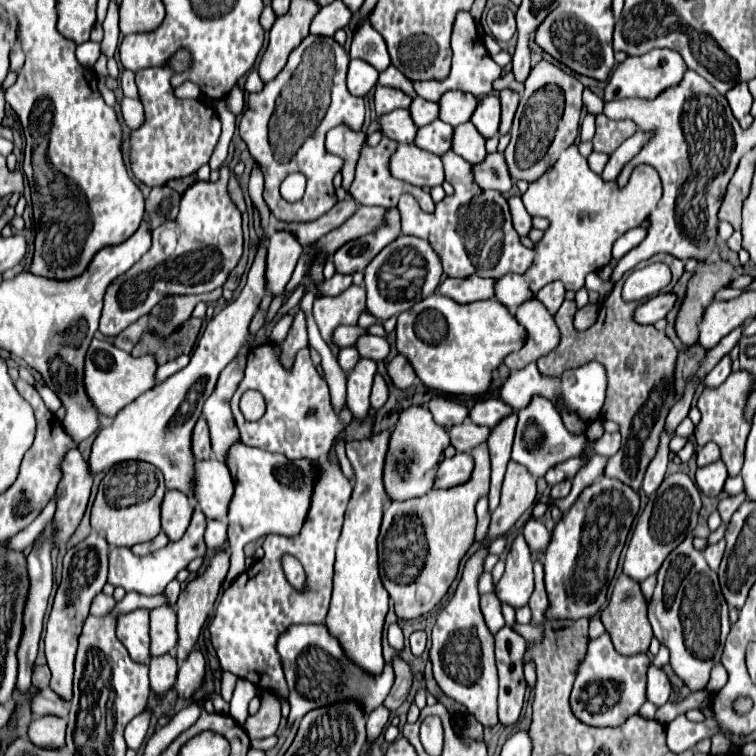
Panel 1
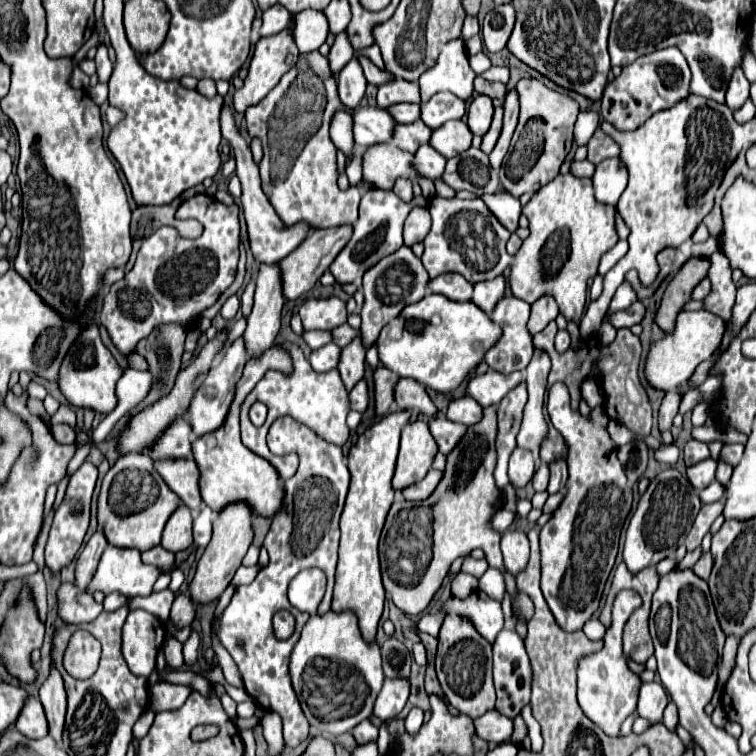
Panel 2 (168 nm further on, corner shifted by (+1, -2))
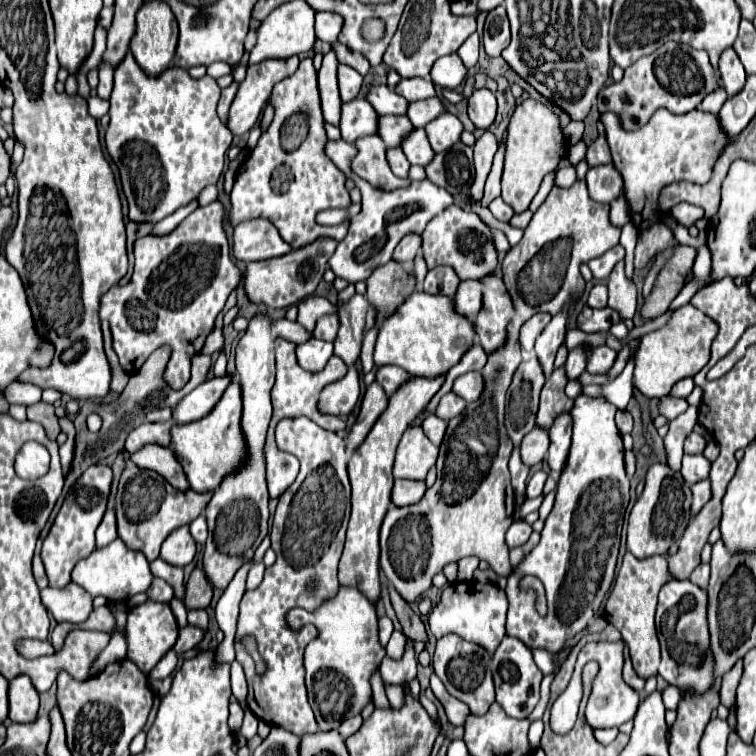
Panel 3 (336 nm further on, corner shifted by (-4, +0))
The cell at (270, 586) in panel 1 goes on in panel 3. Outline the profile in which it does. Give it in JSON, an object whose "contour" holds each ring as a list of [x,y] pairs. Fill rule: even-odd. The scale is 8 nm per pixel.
{"contour":[[[286,417],[286,419],[282,419],[276,425],[276,445],[278,445],[278,449],[298,457],[300,473],[298,473],[296,481],[290,485],[290,489],[280,495],[280,501],[276,507],[276,515],[274,515],[274,523],[272,523],[272,531],[270,531],[270,541],[272,541],[272,549],[276,551],[278,559],[272,567],[266,569],[264,581],[260,583],[260,587],[256,587],[254,591],[246,591],[242,601],[240,601],[238,631],[236,631],[236,639],[234,639],[234,649],[236,649],[236,661],[244,667],[244,673],[248,679],[248,707],[252,709],[252,713],[270,725],[280,725],[280,727],[292,731],[294,735],[304,737],[308,733],[318,731],[314,711],[308,703],[308,695],[306,695],[306,687],[304,687],[304,665],[302,665],[304,647],[316,637],[316,627],[304,625],[300,631],[290,631],[284,615],[294,607],[314,611],[314,609],[318,609],[318,605],[322,605],[324,601],[330,601],[338,593],[338,579],[336,579],[338,559],[342,555],[344,533],[346,533],[346,523],[348,523],[348,513],[350,513],[350,483],[348,483],[348,473],[346,473],[348,457],[346,457],[344,437],[322,429],[320,425],[310,421],[308,417],[292,417],[292,419]],[[310,577],[318,579],[318,589],[314,591],[314,595],[306,593],[306,581]],[[244,635],[256,637],[260,657],[266,663],[266,671],[262,675],[256,673],[256,665],[254,665],[252,657],[244,651],[244,647],[240,643],[240,639]]]}

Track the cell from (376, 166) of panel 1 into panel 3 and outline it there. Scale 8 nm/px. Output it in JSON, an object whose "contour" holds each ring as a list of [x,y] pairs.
{"contour":[[[408,233],[408,237],[404,237],[394,249],[394,259],[404,261],[404,265],[410,265],[418,251],[420,251],[420,235]]]}

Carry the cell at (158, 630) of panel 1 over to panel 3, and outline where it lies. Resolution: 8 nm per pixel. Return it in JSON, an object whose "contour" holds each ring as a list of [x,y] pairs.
{"contour":[[[194,569],[188,583],[186,583],[186,593],[184,593],[184,603],[186,609],[206,609],[212,599],[212,585],[208,583],[204,571]]]}

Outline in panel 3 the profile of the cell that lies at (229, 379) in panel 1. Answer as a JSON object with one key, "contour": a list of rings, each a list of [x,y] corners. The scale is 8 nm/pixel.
{"contour":[[[230,375],[212,377],[200,383],[174,407],[172,417],[176,419],[178,425],[186,425],[188,421],[198,421],[200,417],[206,417],[216,407],[216,401],[220,401],[220,395],[224,395],[224,389],[228,385],[230,385]]]}

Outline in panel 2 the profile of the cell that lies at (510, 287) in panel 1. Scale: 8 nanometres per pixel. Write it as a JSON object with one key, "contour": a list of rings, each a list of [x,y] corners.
{"contour":[[[495,277],[491,281],[475,283],[471,303],[475,303],[481,311],[485,311],[489,315],[493,311],[495,303],[505,295],[505,289],[507,289],[507,283],[503,277]]]}

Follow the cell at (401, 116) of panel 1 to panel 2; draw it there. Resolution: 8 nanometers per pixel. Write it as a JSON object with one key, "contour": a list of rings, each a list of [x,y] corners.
{"contour":[[[355,107],[353,109],[353,141],[357,147],[365,149],[371,143],[385,143],[391,139],[391,127],[395,121],[379,107]]]}

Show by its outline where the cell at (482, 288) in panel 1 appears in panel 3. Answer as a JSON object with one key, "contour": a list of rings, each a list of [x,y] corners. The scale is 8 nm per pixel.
{"contour":[[[436,267],[428,271],[424,279],[424,291],[426,293],[440,293],[454,297],[456,289],[460,285],[460,277],[456,277],[456,271],[452,267]]]}

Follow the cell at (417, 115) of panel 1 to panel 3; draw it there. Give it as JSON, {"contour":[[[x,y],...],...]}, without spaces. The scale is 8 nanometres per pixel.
{"contour":[[[386,85],[372,87],[366,99],[372,103],[372,107],[380,115],[406,115],[406,111],[408,111],[408,101]]]}

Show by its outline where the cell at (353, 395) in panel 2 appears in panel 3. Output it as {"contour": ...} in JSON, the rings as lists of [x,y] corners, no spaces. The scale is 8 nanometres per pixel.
{"contour":[[[354,367],[348,369],[346,377],[324,387],[320,395],[320,411],[330,415],[350,415],[360,399],[360,375]]]}

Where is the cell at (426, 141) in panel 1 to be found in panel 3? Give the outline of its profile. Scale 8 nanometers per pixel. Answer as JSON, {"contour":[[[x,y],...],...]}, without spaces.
{"contour":[[[386,115],[378,121],[378,135],[384,139],[388,147],[400,147],[400,141],[408,137],[408,133],[414,129],[414,125],[408,121],[408,117],[394,117]]]}

